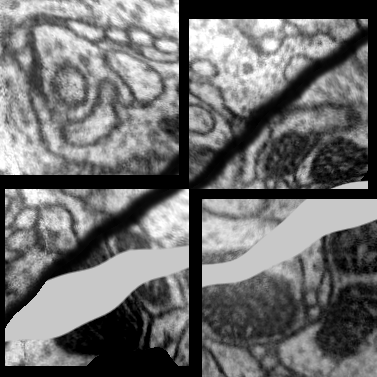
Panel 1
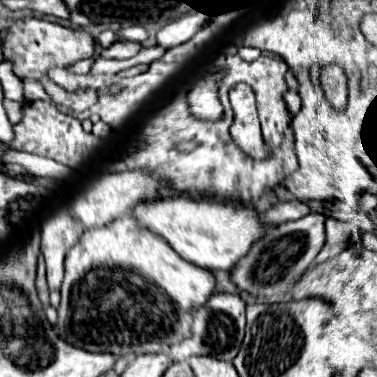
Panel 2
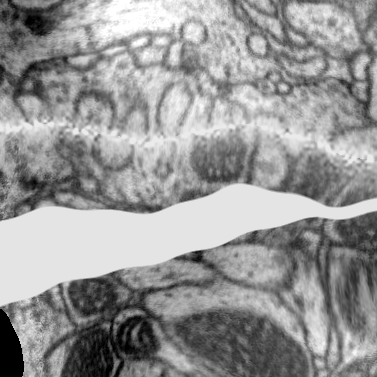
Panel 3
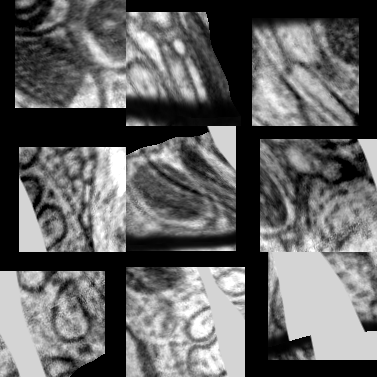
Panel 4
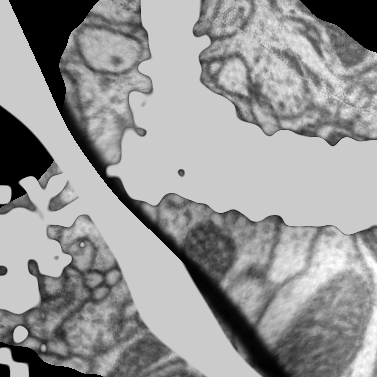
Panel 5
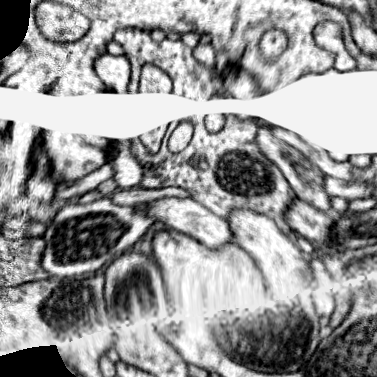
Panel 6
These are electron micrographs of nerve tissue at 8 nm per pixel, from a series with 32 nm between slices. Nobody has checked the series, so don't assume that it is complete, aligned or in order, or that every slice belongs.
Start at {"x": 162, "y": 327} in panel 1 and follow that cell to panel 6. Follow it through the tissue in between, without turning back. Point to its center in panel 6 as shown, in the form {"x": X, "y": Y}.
{"x": 142, "y": 351}

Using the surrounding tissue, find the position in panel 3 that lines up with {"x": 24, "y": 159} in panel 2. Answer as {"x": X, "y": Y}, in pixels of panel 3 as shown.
{"x": 366, "y": 139}

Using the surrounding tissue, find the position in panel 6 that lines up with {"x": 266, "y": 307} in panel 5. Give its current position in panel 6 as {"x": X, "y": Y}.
{"x": 239, "y": 246}

